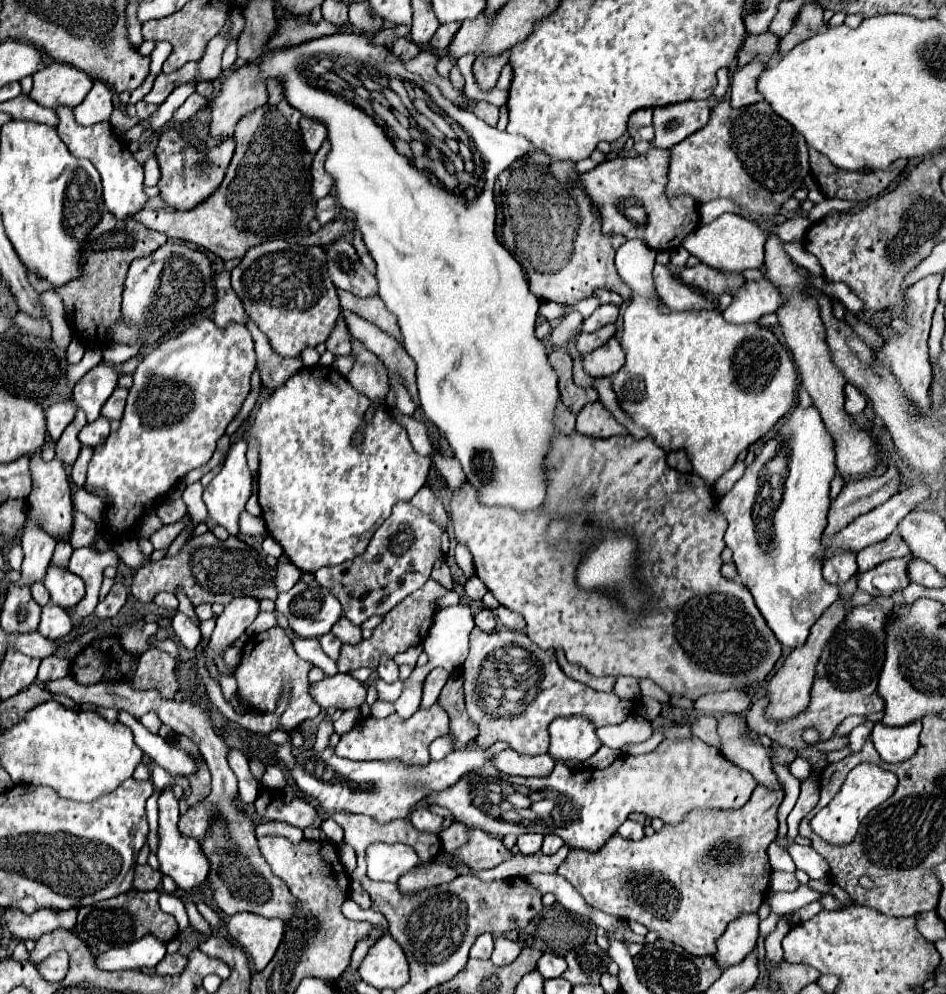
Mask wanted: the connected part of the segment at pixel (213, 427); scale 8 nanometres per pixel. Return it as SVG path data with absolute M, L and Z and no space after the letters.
M200 319L178 337L160 343L142 359L134 371L134 385L128 393L122 425L118 431L112 431L104 443L94 447L84 485L88 491L102 489L108 495L106 527L112 537L132 533L158 499L164 499L190 469L204 465L212 457L216 441L224 435L228 423L236 417L250 393L250 375L254 369L256 355L250 331L238 323L218 329L210 319Z

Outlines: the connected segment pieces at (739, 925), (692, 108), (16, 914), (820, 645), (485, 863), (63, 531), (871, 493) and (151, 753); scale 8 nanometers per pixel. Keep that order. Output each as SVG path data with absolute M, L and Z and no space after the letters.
M742 913L736 921L728 925L724 935L716 941L718 953L714 959L720 967L730 967L740 963L754 947L758 939L758 915L756 913Z
M686 101L654 109L654 147L670 149L708 123L708 101Z
M12 907L12 909L6 909L4 919L6 919L10 933L16 939L38 941L42 935L52 933L56 929L72 931L76 927L76 909L68 909L68 911L38 909L32 915L26 915L20 909Z
M838 597L836 605L828 607L828 611L824 611L824 615L816 621L816 625L812 627L812 633L806 641L806 645L794 649L784 665L776 671L776 675L770 679L768 689L766 689L766 697L768 697L768 705L764 709L764 715L772 721L784 721L784 719L792 719L796 715L802 713L804 707L808 707L810 701L810 691L812 691L812 681L816 679L816 661L820 659L820 653L824 649L824 645L828 645L828 641L832 639L832 633L836 633L838 625L844 623L844 617L848 615L850 609L854 609L854 601L852 597Z
M470 829L468 843L454 851L454 855L472 869L492 869L502 861L512 859L512 851L502 843L502 839L496 839L480 829Z
M36 453L36 455L30 457L30 471L32 471L34 487L32 487L32 493L26 499L28 511L44 525L44 529L54 539L68 539L72 529L74 529L74 523L72 523L72 509L74 507L72 507L72 489L70 489L70 481L68 481L64 465L56 457L50 463L46 463Z
M888 469L882 477L864 477L844 485L842 493L832 501L828 511L828 527L824 541L828 543L840 529L848 527L856 517L872 511L898 491L898 471Z
M124 711L118 713L118 719L120 719L120 723L124 723L126 727L132 729L136 745L152 761L156 761L160 767L164 767L172 777L190 777L192 773L196 773L196 757L184 753L182 749L172 747L160 735L152 735L138 719L134 719L132 715L128 715Z

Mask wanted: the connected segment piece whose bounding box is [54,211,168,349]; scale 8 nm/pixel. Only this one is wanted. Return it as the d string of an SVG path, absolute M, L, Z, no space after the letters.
M104 213L100 223L92 229L88 235L88 245L84 245L84 279L70 281L68 285L54 289L64 299L66 315L76 331L76 335L82 337L84 345L102 349L110 343L106 337L108 325L116 323L120 317L120 301L122 301L122 287L128 273L130 263L136 257L148 257L152 251L156 251L160 245L166 243L166 235L160 231L150 231L148 227L140 225L132 217L128 219L116 219L112 213Z

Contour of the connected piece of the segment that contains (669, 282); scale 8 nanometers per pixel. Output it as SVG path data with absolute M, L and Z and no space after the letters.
M656 263L654 267L654 283L660 299L674 311L688 311L688 309L712 309L714 303L702 295L696 295L690 287L680 283L668 265Z

